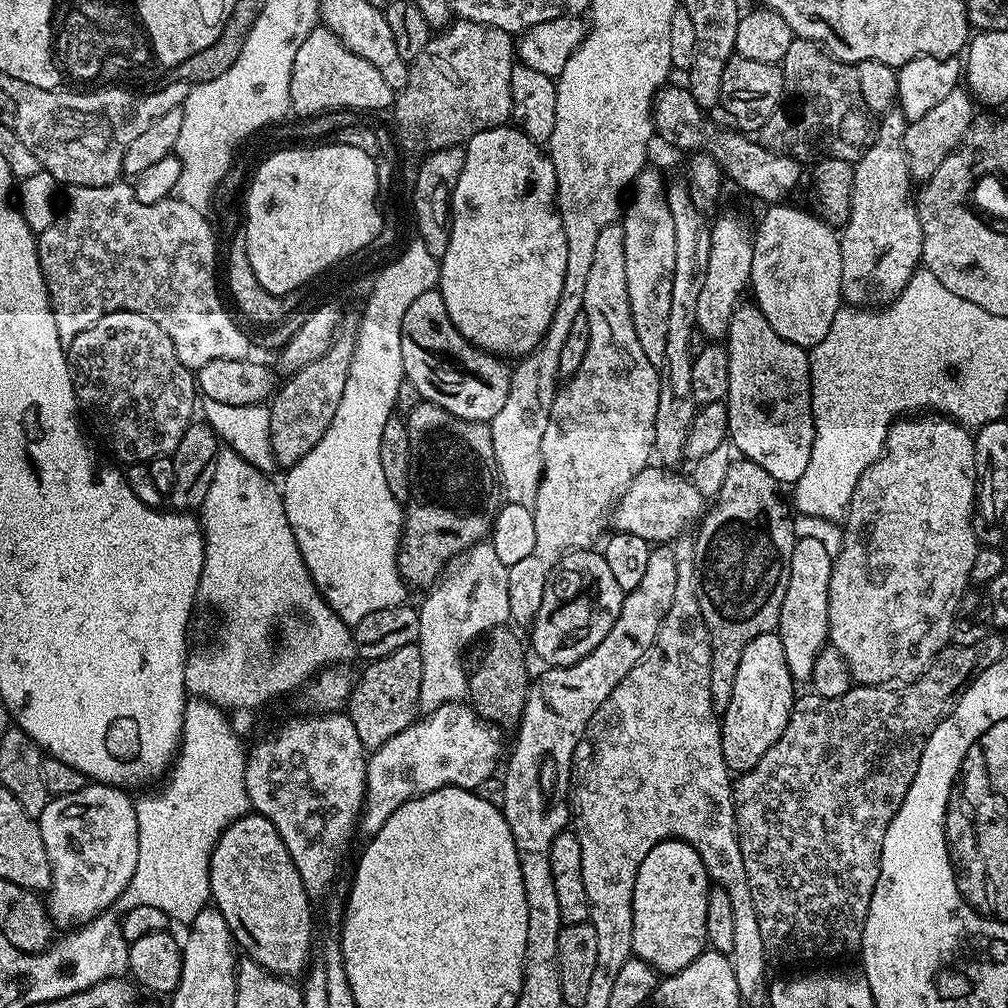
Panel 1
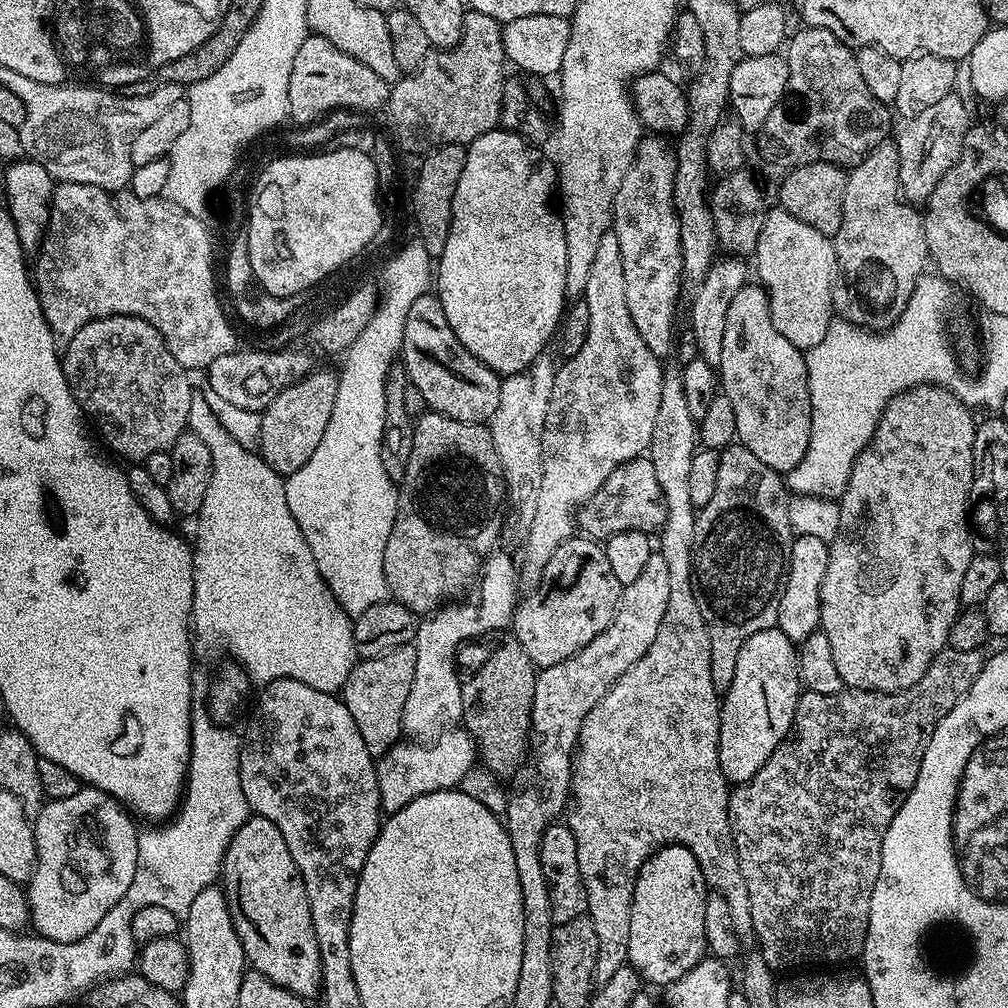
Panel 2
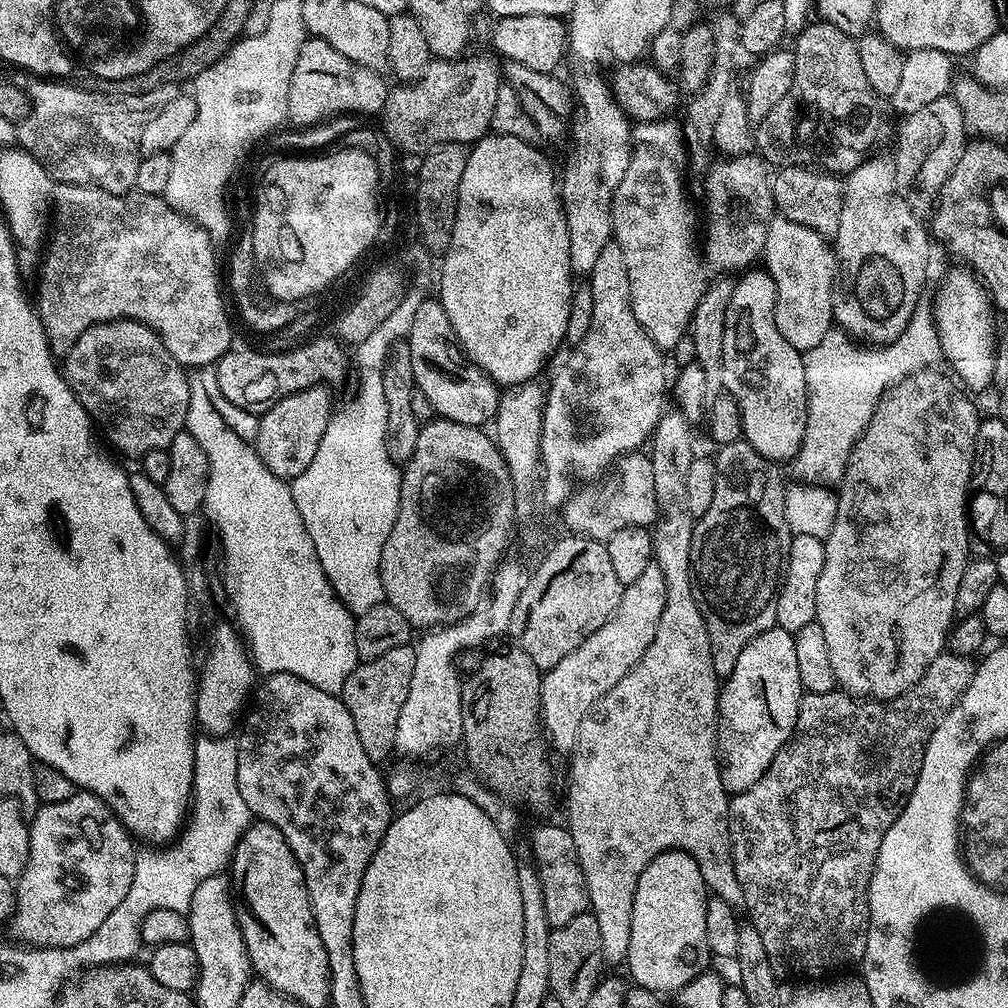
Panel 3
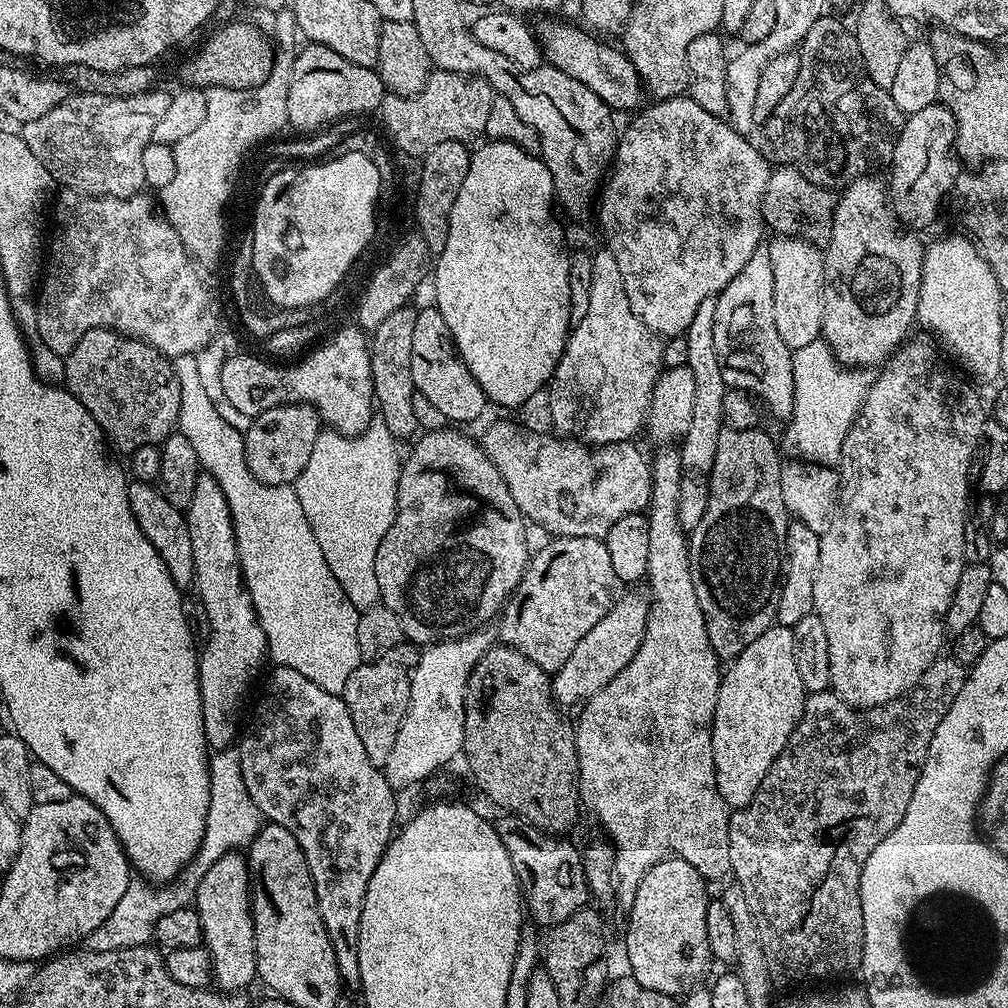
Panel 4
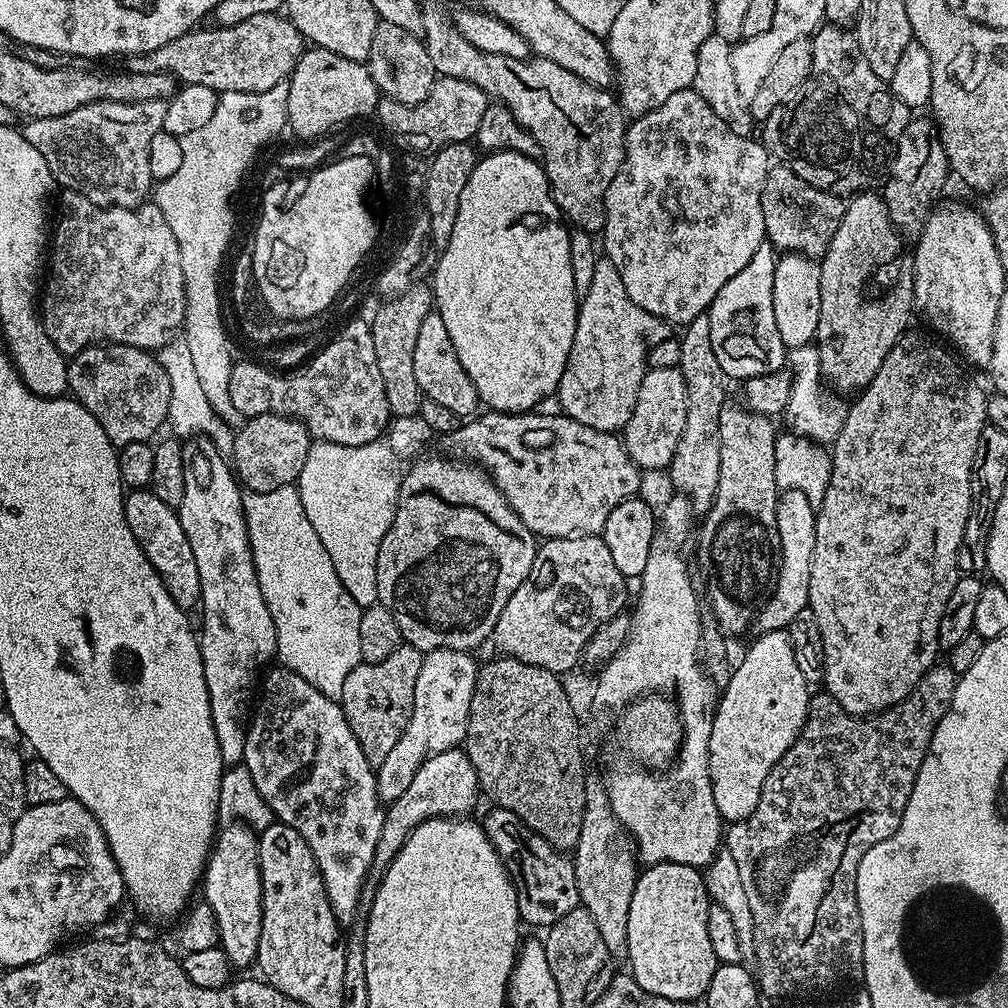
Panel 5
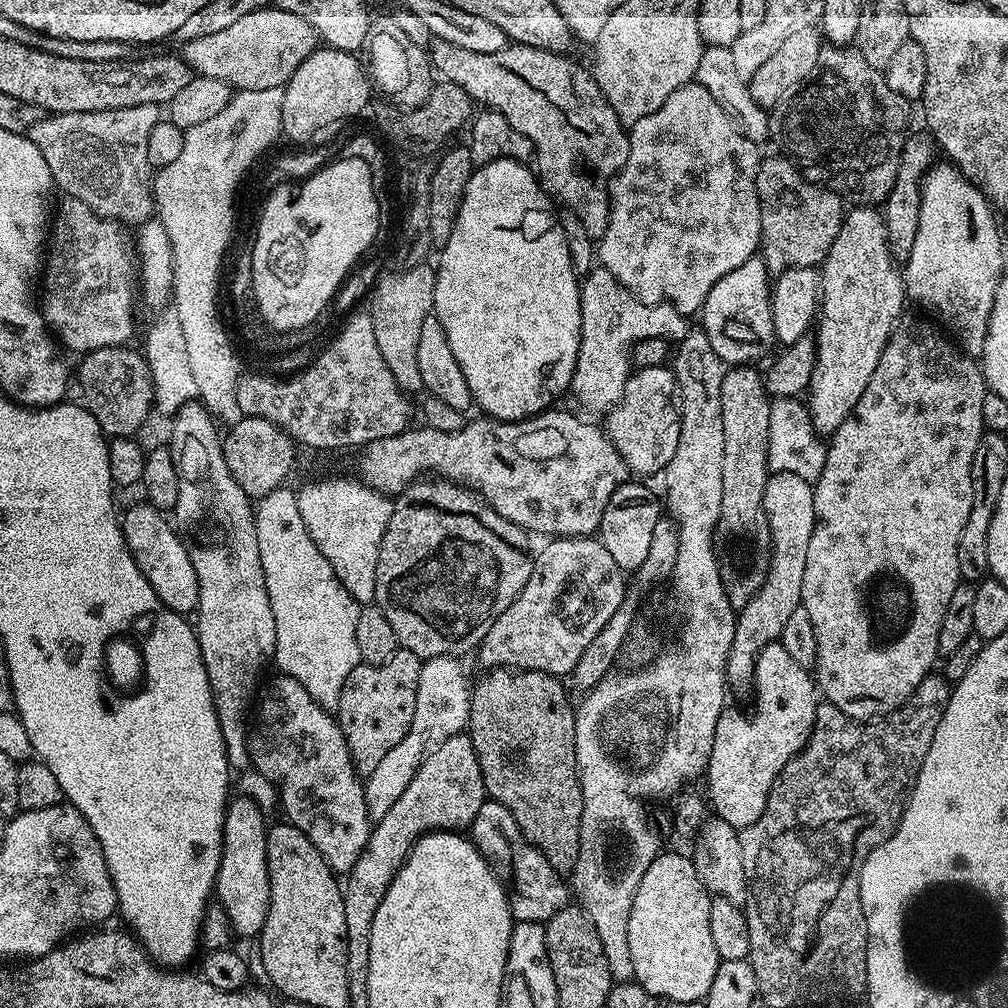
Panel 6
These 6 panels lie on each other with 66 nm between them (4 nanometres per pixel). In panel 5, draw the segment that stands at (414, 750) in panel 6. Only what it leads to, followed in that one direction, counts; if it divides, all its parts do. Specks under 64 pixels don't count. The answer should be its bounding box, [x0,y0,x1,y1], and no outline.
[376,648,478,802]

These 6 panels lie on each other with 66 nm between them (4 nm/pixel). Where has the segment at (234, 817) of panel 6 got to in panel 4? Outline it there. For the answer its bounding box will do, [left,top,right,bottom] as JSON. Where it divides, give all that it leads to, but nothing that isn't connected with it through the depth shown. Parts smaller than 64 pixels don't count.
[194,851,256,993]

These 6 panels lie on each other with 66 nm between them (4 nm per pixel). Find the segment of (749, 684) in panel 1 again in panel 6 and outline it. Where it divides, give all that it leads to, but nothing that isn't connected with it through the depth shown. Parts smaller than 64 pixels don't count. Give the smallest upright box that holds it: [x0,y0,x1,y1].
[706,642,818,830]

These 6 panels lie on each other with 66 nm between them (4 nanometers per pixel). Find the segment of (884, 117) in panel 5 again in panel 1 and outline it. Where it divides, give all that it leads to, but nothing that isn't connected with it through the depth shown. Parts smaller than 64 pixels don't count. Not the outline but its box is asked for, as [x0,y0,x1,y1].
[759,38,874,162]

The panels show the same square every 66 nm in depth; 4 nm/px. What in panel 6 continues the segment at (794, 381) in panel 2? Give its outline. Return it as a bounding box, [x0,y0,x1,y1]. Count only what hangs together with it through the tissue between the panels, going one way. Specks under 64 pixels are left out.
[702,254,774,366]

